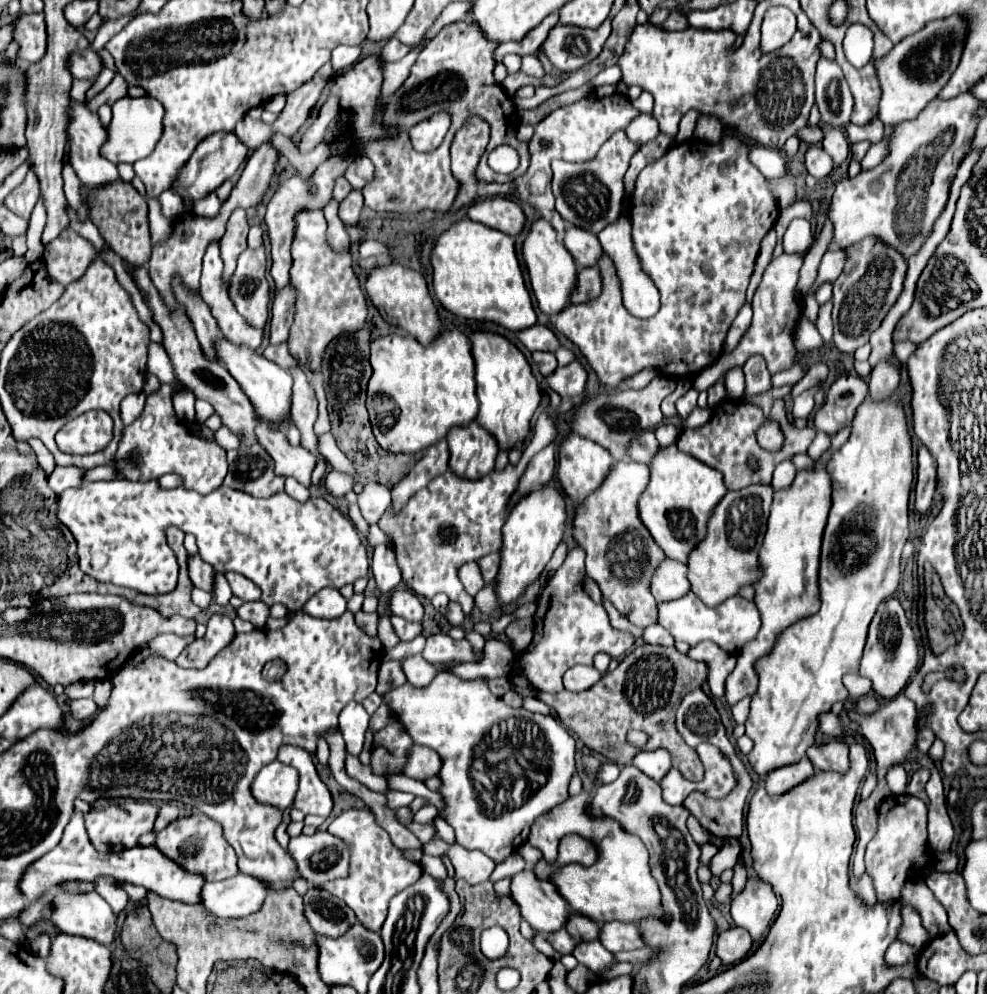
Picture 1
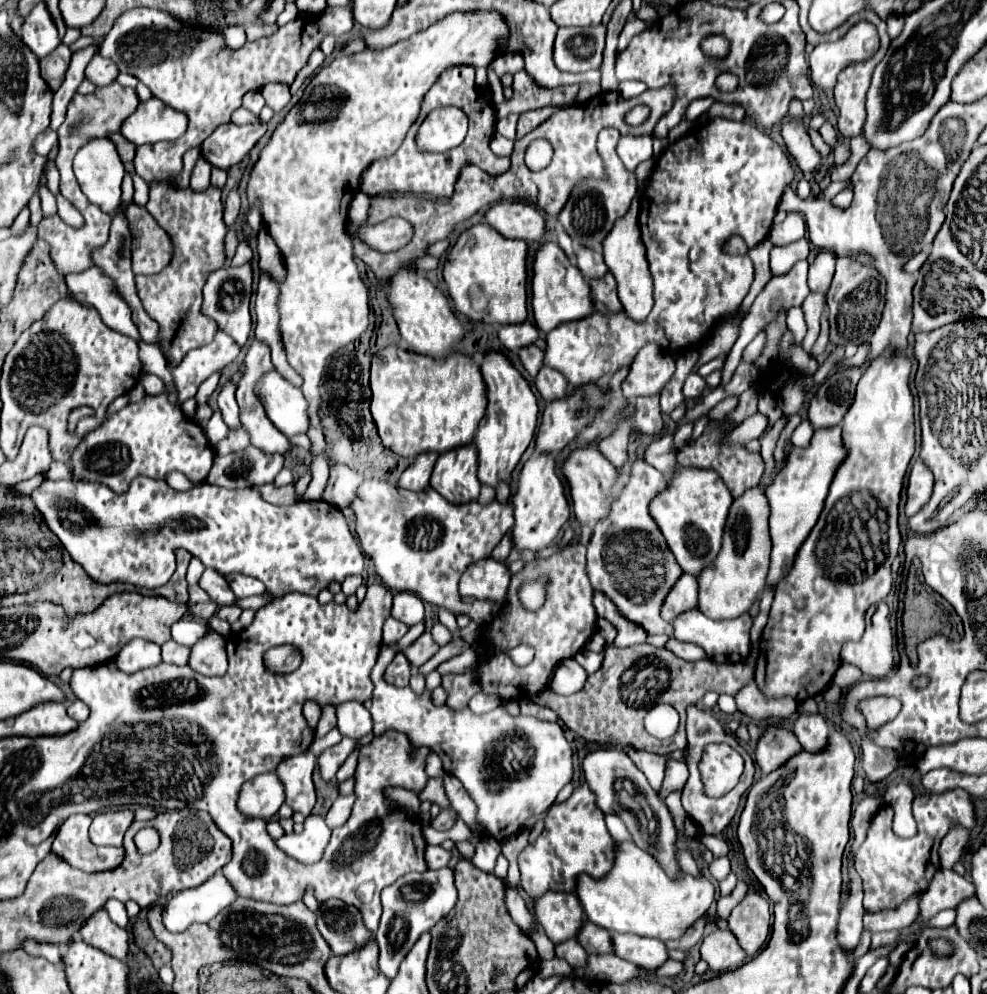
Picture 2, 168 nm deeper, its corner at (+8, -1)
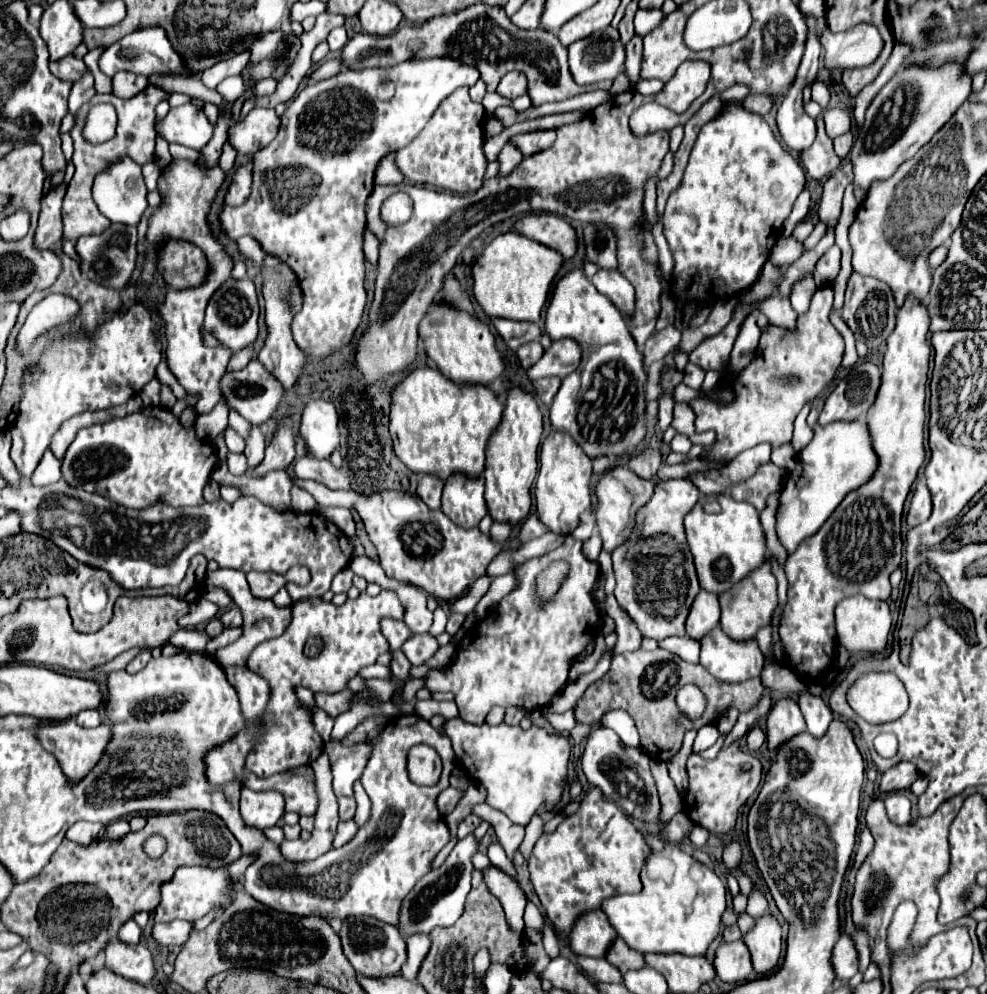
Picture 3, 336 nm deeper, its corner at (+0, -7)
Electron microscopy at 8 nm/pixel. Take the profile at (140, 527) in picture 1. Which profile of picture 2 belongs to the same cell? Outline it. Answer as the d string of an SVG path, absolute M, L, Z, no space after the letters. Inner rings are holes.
M138 476L130 484L128 492L114 494L108 486L82 480L48 480L46 486L30 494L36 508L42 512L48 528L60 538L68 554L78 562L86 574L100 582L128 582L134 586L160 588L174 574L174 548L186 548L193 557L200 558L206 568L214 568L220 574L240 572L264 582L272 600L290 592L318 596L330 582L344 582L346 576L362 574L364 554L356 536L350 532L346 518L336 506L328 502L296 502L292 506L274 506L262 500L256 488L226 490L210 484L194 486L186 492L174 492L164 480ZM64 508L84 510L86 526L80 530L68 528L62 518Z

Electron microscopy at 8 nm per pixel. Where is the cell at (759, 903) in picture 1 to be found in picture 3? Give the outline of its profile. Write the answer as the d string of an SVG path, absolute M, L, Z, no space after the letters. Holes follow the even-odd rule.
M774 916L756 920L756 926L744 936L744 942L752 954L754 972L768 976L778 970L782 956L782 932Z

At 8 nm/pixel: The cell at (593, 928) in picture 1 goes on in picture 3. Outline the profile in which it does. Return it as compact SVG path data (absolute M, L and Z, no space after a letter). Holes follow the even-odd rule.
M618 938L614 942L614 948L610 948L610 952L606 954L606 960L610 960L610 964L620 968L622 972L640 970L640 968L646 966L644 956L640 952L634 952L622 938Z

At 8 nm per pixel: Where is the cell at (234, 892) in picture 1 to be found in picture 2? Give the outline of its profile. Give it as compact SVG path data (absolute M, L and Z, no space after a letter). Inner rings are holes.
M218 872L196 888L176 892L164 908L162 922L170 932L184 932L194 922L210 922L236 898L236 888Z

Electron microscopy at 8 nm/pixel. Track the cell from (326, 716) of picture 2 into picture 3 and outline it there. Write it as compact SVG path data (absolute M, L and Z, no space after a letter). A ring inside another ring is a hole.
M340 690L340 692L334 692L334 694L328 694L328 692L314 694L316 706L326 710L332 718L336 718L344 710L350 710L350 704L346 704L346 700L350 700L350 692L348 690Z

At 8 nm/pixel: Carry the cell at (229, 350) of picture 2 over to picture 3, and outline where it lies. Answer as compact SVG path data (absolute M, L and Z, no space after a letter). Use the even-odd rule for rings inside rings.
M142 408L124 418L78 430L62 458L62 478L72 488L106 496L110 502L142 510L164 502L174 508L204 504L204 486L216 468L216 454L194 430L186 430L168 410Z

